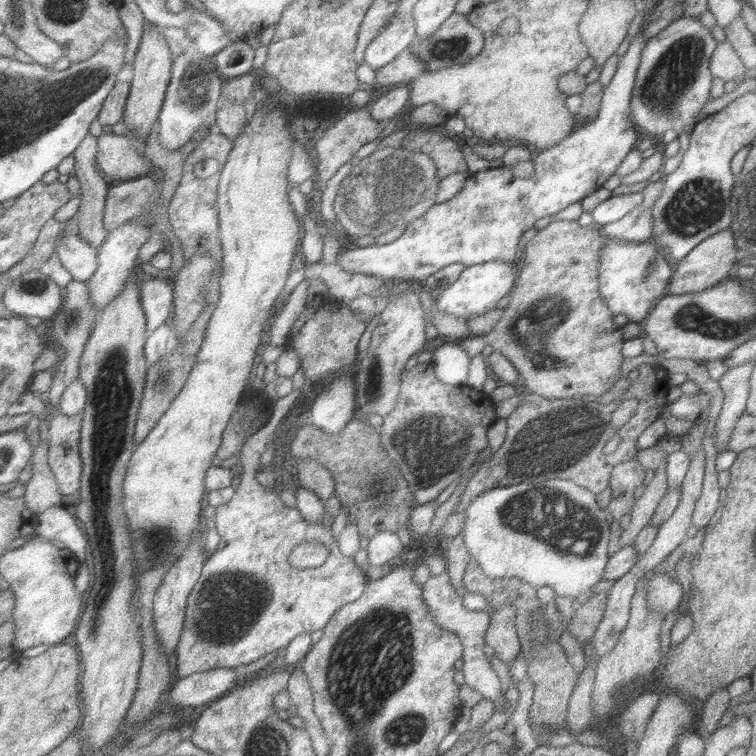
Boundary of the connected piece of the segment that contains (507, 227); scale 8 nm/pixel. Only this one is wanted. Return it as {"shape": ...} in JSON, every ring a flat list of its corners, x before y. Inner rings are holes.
{"shape":[[639,30,631,40,629,48,621,56,619,72,613,82,605,88,605,98,601,114,593,120,585,120,583,126,573,132,565,142,553,146,551,150,533,156,537,162,535,178,517,178,513,170,489,168,471,174,463,190,455,194,449,202,433,206,429,214,407,226,399,240,383,246,347,248,337,264,351,274,369,274,379,278,403,278,405,282,425,282,433,272,453,264,465,264,473,268,487,262,521,262,519,240,523,234,535,226,541,218,551,218,571,204,583,202,595,190,621,170,621,160,631,152,637,134,633,122,629,120,629,98,633,98,631,88,635,70,641,66,641,54,647,48,645,32]]}

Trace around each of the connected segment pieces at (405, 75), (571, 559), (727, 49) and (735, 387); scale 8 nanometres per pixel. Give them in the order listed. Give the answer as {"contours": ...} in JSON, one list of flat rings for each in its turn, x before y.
{"contours":[[[409,48,395,62,391,62,385,68,377,70,379,92,383,92,391,84,415,82,415,78,421,78,421,74,425,74,425,72,427,72,427,64,423,64,417,56,413,56,413,50]],[[531,480,517,486,505,486,489,490,473,500,467,510,467,522,461,532,467,548,481,564,485,576,501,580,521,580,529,586,551,586,559,596,569,596,575,602,589,602,595,594,601,594,605,586,605,570,609,570,609,540,613,534,611,514,597,504,597,494,581,488,573,480]],[[719,42,711,54,711,62,709,62,709,70,713,78,727,82,743,82,745,78,745,68,737,56,737,52,733,50,733,46,729,42]],[[755,360,735,366,731,370,727,370,717,382,725,394,723,398,723,406,717,418,717,446,721,446,723,450,717,450,717,456,725,452,727,444,729,444,729,436,733,430,733,424,737,424,737,418,741,418,741,414,747,408,747,398,749,398,749,376,755,368]]]}

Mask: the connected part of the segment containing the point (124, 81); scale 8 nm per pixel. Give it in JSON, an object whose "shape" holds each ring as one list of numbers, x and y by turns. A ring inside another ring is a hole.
{"shape":[[125,70,115,86,115,92,109,96,109,100,105,102,105,110,101,110,99,114,99,124,101,126,115,126,115,124,123,124,125,120,125,108,131,96,131,84,133,84,133,70]]}

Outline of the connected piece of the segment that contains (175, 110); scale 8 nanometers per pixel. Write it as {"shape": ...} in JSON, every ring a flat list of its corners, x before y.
{"shape":[[161,28,161,34,165,34,169,38,169,46,173,50,173,82,167,94,167,102,163,106,161,112,161,128,159,128,159,144,163,146,163,150,173,152,173,150,181,150,189,144,193,144,193,136,195,132,207,124,209,120,215,120,215,116,219,114,219,108,223,106,223,88,227,84,227,80,219,74,215,60,201,54,199,50,199,42,193,40,189,36,187,30,183,28]]}

